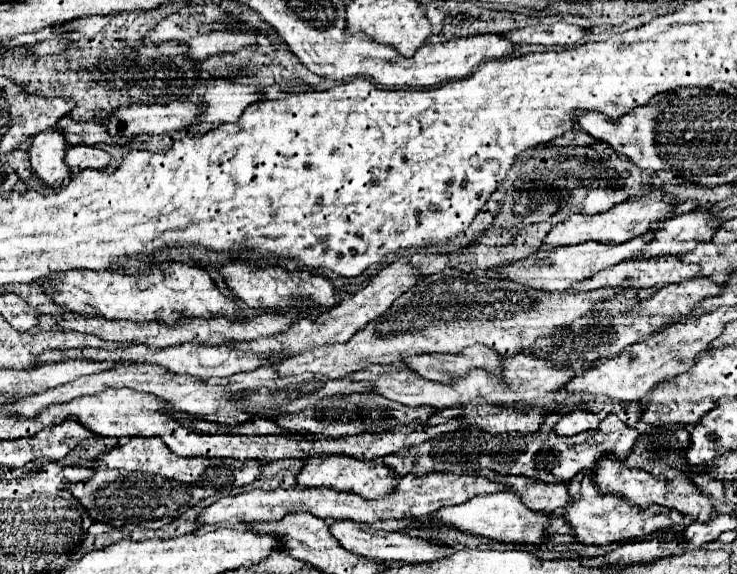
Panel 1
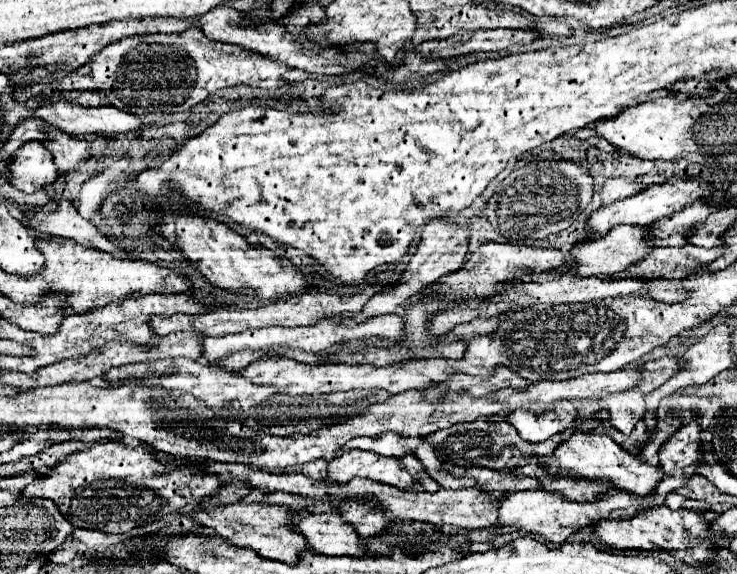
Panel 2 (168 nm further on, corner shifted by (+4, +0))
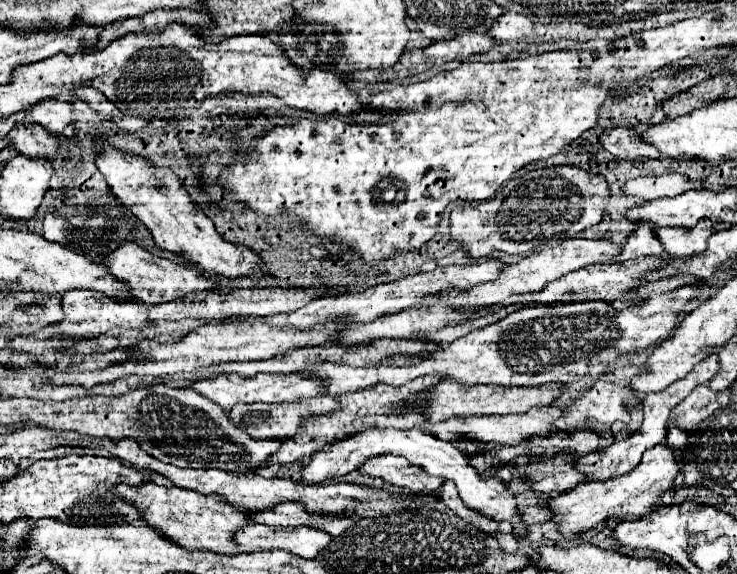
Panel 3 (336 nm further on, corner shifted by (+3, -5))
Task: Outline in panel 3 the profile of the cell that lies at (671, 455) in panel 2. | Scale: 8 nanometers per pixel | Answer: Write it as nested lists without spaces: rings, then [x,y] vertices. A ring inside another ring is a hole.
[[[659,444],[643,454],[641,464],[633,472],[619,478],[611,478],[607,482],[581,482],[577,488],[549,498],[547,508],[551,510],[553,522],[557,524],[557,532],[561,536],[577,536],[611,518],[639,520],[651,514],[657,508],[661,496],[675,488],[679,474],[681,470],[673,450],[665,444]]]

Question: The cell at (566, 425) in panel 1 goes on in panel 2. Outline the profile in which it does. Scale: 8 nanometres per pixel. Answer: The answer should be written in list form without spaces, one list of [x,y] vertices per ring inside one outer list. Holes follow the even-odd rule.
[[[558,401],[552,407],[546,405],[520,407],[514,413],[510,413],[506,421],[514,425],[514,429],[520,433],[522,439],[538,443],[574,427],[576,417],[578,411],[570,401]]]

